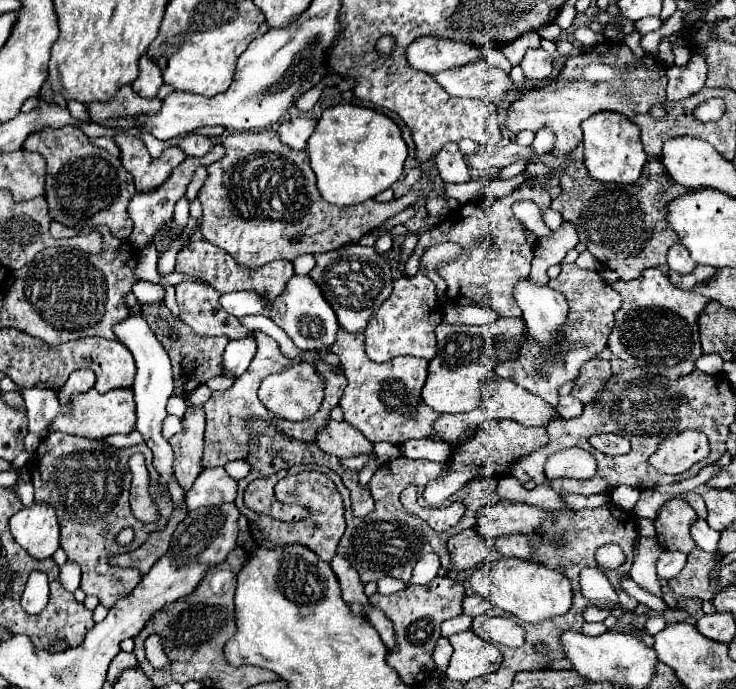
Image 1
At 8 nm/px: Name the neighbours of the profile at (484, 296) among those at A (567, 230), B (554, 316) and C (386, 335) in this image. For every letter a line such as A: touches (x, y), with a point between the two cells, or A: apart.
A: touches (532, 257)
B: touches (515, 298)
C: touches (412, 275)

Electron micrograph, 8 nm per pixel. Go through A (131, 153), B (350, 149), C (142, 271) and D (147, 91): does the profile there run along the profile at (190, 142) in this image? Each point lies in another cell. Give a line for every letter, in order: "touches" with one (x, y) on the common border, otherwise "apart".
A: touches (182, 150)
B: apart
C: apart
D: apart

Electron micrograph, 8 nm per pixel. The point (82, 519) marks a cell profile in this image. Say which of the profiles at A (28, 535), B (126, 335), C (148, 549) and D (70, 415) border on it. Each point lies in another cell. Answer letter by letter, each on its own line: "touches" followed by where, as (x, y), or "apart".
A: touches (56, 518)
B: touches (159, 475)
C: touches (122, 567)
D: touches (77, 435)

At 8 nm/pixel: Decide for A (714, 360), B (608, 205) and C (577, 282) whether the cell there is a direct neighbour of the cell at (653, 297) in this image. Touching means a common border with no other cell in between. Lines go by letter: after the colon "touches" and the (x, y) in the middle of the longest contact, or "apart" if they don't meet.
A: touches (696, 359)
B: touches (640, 273)
C: touches (615, 312)

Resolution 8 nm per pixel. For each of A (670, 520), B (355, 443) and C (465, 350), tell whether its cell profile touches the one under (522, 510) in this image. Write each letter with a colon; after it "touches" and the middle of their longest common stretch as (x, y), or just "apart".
A: apart
B: apart
C: apart

